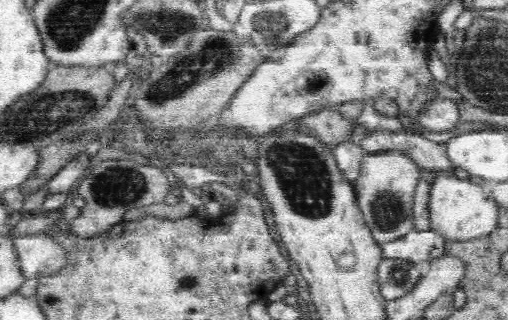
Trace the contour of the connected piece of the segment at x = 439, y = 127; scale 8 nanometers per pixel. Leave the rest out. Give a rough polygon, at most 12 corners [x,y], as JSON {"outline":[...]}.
{"outline":[[448,99],[431,104],[417,119],[424,129],[449,132],[460,125]]}

